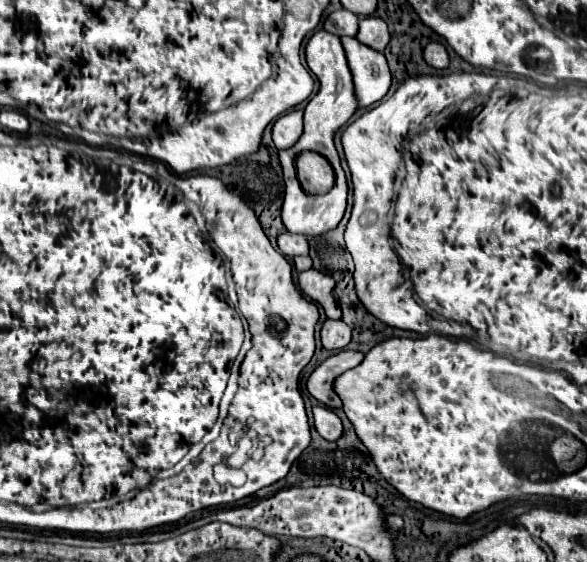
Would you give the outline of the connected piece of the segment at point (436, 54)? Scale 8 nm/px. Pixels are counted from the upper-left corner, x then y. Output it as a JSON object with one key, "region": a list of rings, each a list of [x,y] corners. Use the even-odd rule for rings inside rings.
{"region":[[[428,43],[424,47],[424,59],[434,69],[446,69],[448,67],[448,53],[442,43]]]}

